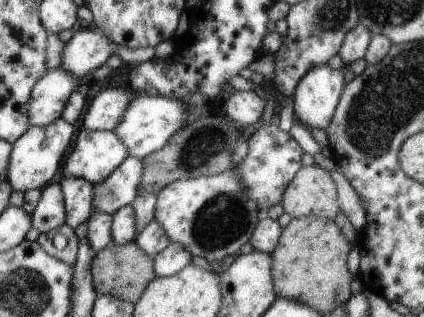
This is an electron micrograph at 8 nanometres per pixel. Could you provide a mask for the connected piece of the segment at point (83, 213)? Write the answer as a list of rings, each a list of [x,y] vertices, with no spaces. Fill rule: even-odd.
[[[60,177],[58,181],[65,198],[65,224],[71,229],[77,229],[81,223],[85,223],[93,209],[93,187],[79,177]]]

